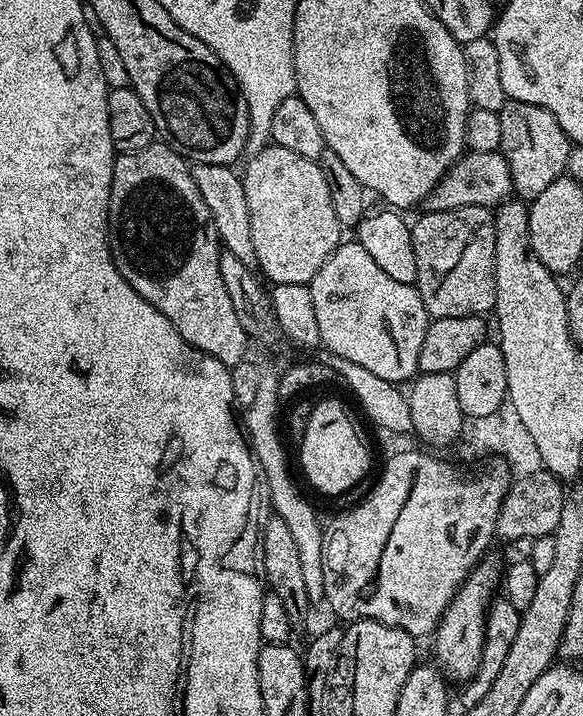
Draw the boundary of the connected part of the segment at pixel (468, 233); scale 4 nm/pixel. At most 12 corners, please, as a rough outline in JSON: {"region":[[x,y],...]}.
{"region":[[424,212],[411,225],[429,317],[496,306],[494,212]]}

